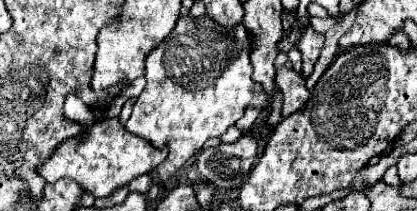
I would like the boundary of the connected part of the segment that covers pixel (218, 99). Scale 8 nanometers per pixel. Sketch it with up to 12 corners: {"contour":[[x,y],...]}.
{"contour":[[179,18],[145,68],[125,128],[169,156],[267,106],[251,40]]}

